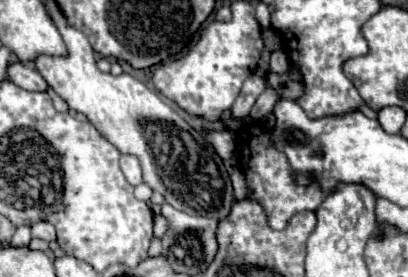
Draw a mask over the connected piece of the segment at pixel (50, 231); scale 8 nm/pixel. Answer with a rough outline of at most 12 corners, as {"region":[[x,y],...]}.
{"region":[[48,222],[32,226],[32,238],[56,240],[56,230]]}

